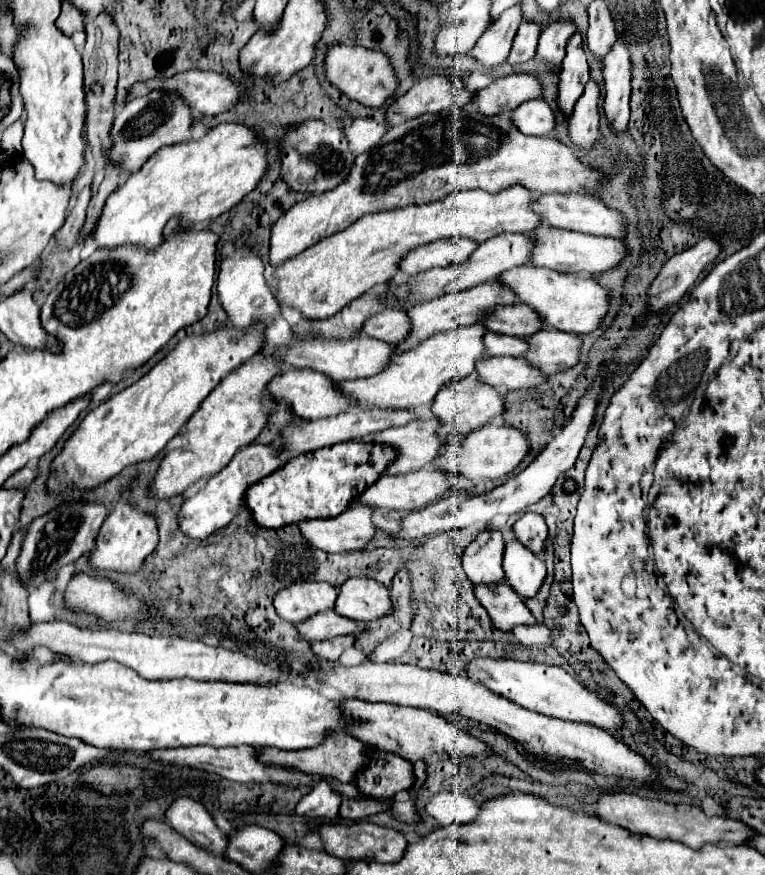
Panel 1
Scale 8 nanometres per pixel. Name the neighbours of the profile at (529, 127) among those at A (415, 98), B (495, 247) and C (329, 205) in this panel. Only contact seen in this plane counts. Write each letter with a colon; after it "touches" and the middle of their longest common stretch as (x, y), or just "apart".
A: apart
B: apart
C: touches (522, 132)

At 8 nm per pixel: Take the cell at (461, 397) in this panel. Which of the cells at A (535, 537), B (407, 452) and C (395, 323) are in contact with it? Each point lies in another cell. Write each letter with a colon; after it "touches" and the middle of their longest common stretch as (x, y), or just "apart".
A: apart
B: touches (437, 428)
C: apart

